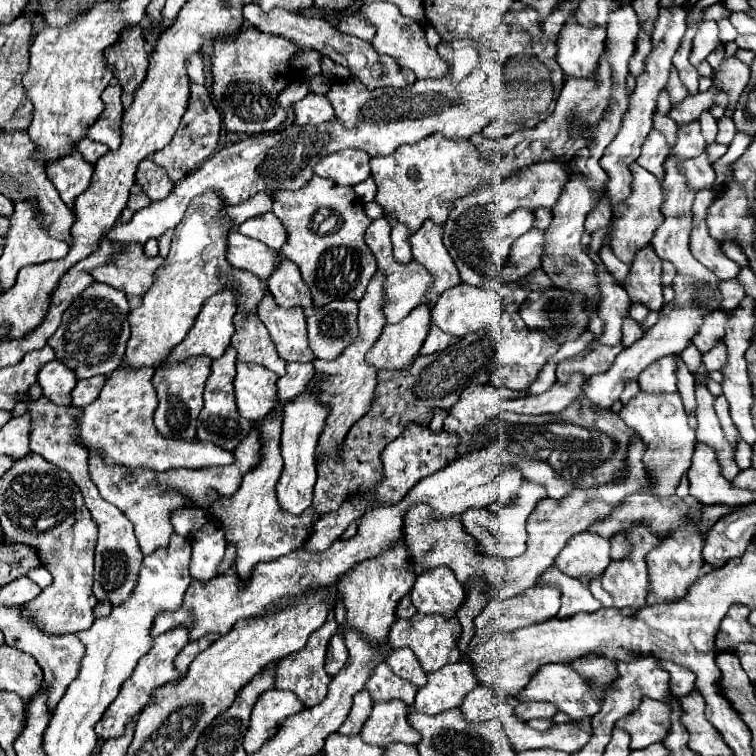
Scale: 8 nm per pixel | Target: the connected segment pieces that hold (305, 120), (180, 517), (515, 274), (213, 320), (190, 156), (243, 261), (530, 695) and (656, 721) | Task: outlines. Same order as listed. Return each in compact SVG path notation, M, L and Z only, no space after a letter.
M306 95L302 101L294 105L296 123L298 125L320 125L324 121L334 121L336 115L332 111L332 103L326 95Z
M184 507L184 509L176 509L176 513L172 513L172 525L174 531L190 537L194 535L206 522L208 517L206 511L203 509L196 509L196 507Z
M530 229L528 233L524 233L524 237L518 237L512 243L508 257L508 279L516 281L540 267L540 253L544 251L542 243L544 243L544 233L536 229Z
M224 289L224 293L212 295L204 303L204 309L200 311L200 317L196 317L188 337L180 345L176 345L176 349L172 349L172 361L184 361L192 355L208 355L212 359L220 357L224 349L230 345L234 333L234 325L232 325L234 315L236 315L236 289Z
M192 83L190 85L190 103L188 103L188 109L182 117L182 123L174 135L174 139L164 147L160 149L158 153L152 155L154 163L164 167L168 171L168 177L172 181L180 181L184 179L188 173L192 173L194 169L198 169L198 165L202 161L206 161L208 157L212 157L216 145L218 145L218 135L220 135L220 115L216 111L216 107L212 105L212 99L210 99L210 93L204 85L196 85Z
M232 231L228 235L228 261L238 269L250 271L260 281L266 281L274 273L278 257L280 251L268 249L262 241L246 237L240 231Z
M544 665L544 669L540 669L540 673L536 673L536 677L532 677L532 681L528 683L528 689L524 689L524 693L520 693L520 697L516 697L516 701L552 703L558 711L570 715L572 719L596 715L602 707L598 699L600 699L600 693L594 691L590 687L590 683L586 683L574 669L570 669L566 665Z
M644 699L638 709L628 717L616 721L618 729L624 729L632 737L632 749L644 749L664 739L670 729L670 711L664 701Z

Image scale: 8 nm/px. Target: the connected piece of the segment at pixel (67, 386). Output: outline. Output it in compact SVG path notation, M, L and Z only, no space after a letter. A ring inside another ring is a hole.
M60 361L46 363L38 373L38 383L44 389L44 395L56 405L72 405L70 393L76 385L76 377Z

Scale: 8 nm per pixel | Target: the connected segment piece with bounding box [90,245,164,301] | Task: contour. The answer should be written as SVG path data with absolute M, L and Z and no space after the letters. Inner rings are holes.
M124 245L124 253L116 253L116 257L112 257L112 265L100 265L90 273L94 281L124 289L128 301L132 301L150 289L154 283L154 273L162 261L162 257L148 259L142 245Z

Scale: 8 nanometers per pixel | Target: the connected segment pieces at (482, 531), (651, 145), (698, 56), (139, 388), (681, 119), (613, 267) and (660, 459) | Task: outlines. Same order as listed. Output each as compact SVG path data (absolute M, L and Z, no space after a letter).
M468 509L466 513L462 513L462 523L466 533L470 533L476 543L478 549L482 553L490 553L496 555L496 545L494 545L494 537L490 533L490 523L494 519L494 513L488 509Z
M652 129L652 133L648 135L644 147L642 147L642 155L638 157L636 163L640 163L644 169L648 169L656 179L664 179L664 161L668 157L668 145L662 137L662 133L658 133L656 129Z
M716 21L700 23L700 29L696 33L696 39L694 39L694 45L692 45L692 53L690 53L692 65L698 67L712 53L712 49L718 47L718 43L720 43L720 37L718 37Z
M118 367L114 373L106 377L104 391L100 391L98 399L84 407L80 423L80 439L90 449L100 449L102 457L110 465L128 465L128 467L150 467L156 471L166 471L174 467L214 467L214 465L230 465L234 461L234 453L220 449L218 445L208 445L198 439L168 439L158 433L152 423L152 415L158 407L156 391L152 387L152 367Z
M712 85L706 93L697 93L695 95L688 95L680 105L672 107L670 115L678 125L684 125L688 121L694 121L700 117L700 113L709 110L712 107L712 97L714 93L718 93L720 89L716 85Z
M606 235L606 239L604 239L604 247L602 247L602 251L600 251L600 257L602 257L602 261L606 263L606 267L610 269L610 273L622 283L624 281L624 277L628 275L628 267L612 253L612 249L610 249L610 245L608 245L608 241L610 241L610 235Z
M638 393L626 405L622 405L620 417L626 425L638 431L642 441L648 441L648 453L644 453L644 465L652 469L652 477L656 477L656 489L652 495L656 497L670 497L676 493L680 477L688 471L692 463L692 453L696 447L694 431L688 427L688 417L684 413L684 405L678 393Z

